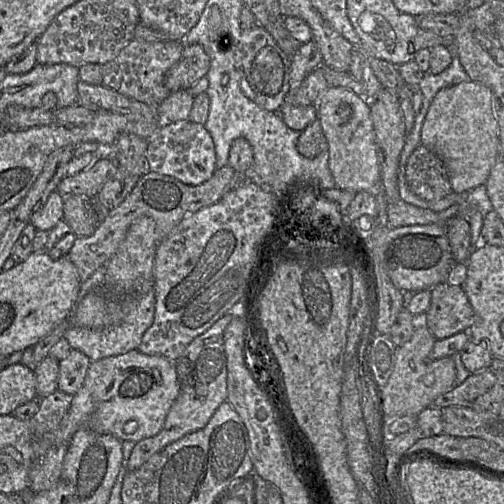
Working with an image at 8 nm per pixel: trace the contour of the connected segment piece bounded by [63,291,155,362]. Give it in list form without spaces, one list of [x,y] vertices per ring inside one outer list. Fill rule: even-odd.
[[[149,291],[143,297],[139,298],[135,309],[119,325],[101,329],[70,325],[65,330],[63,337],[66,338],[71,348],[83,352],[91,362],[110,356],[118,356],[139,347],[143,334],[153,324],[154,314],[155,295],[154,291]]]

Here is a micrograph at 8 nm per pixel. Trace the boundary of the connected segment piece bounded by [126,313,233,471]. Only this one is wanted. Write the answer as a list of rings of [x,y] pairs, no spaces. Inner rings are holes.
[[[229,313],[196,337],[175,362],[180,392],[170,408],[161,431],[153,437],[138,441],[126,463],[126,470],[139,469],[155,453],[187,434],[204,428],[218,407],[227,400],[227,364],[224,332],[233,316]]]

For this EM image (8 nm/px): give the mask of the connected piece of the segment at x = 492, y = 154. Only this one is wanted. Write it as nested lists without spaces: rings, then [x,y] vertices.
[[[471,80],[439,90],[423,122],[421,144],[442,160],[453,192],[467,193],[485,184],[499,154],[491,91]]]

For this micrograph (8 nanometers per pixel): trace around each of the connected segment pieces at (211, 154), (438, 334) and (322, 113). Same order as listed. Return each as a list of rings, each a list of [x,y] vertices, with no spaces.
[[[183,120],[162,122],[154,136],[148,140],[148,170],[176,178],[187,185],[199,185],[209,180],[217,169],[213,139],[202,124]]]
[[[443,281],[430,290],[431,301],[423,316],[416,316],[423,322],[435,339],[444,339],[458,332],[468,332],[474,322],[474,313],[462,287]]]
[[[329,86],[317,102],[317,117],[328,143],[328,166],[334,179],[335,187],[356,193],[366,191],[374,196],[383,191],[378,162],[378,146],[370,112],[370,101],[355,94],[348,88]]]

